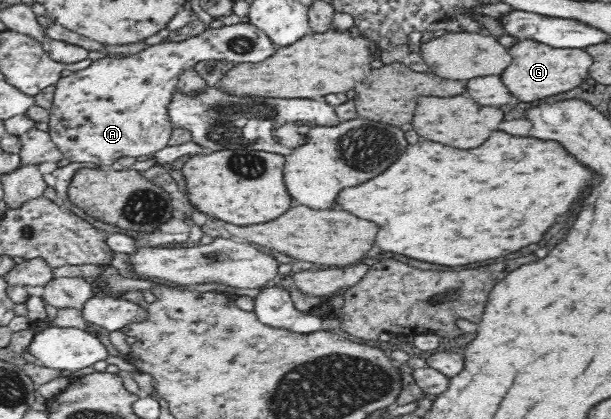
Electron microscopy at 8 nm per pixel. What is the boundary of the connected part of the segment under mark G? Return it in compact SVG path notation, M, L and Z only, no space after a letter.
M530 39L516 43L509 48L509 52L512 65L502 73L502 81L506 83L512 95L516 95L520 101L526 101L526 103L578 87L589 77L589 69L593 64L593 57L587 50L550 47Z

